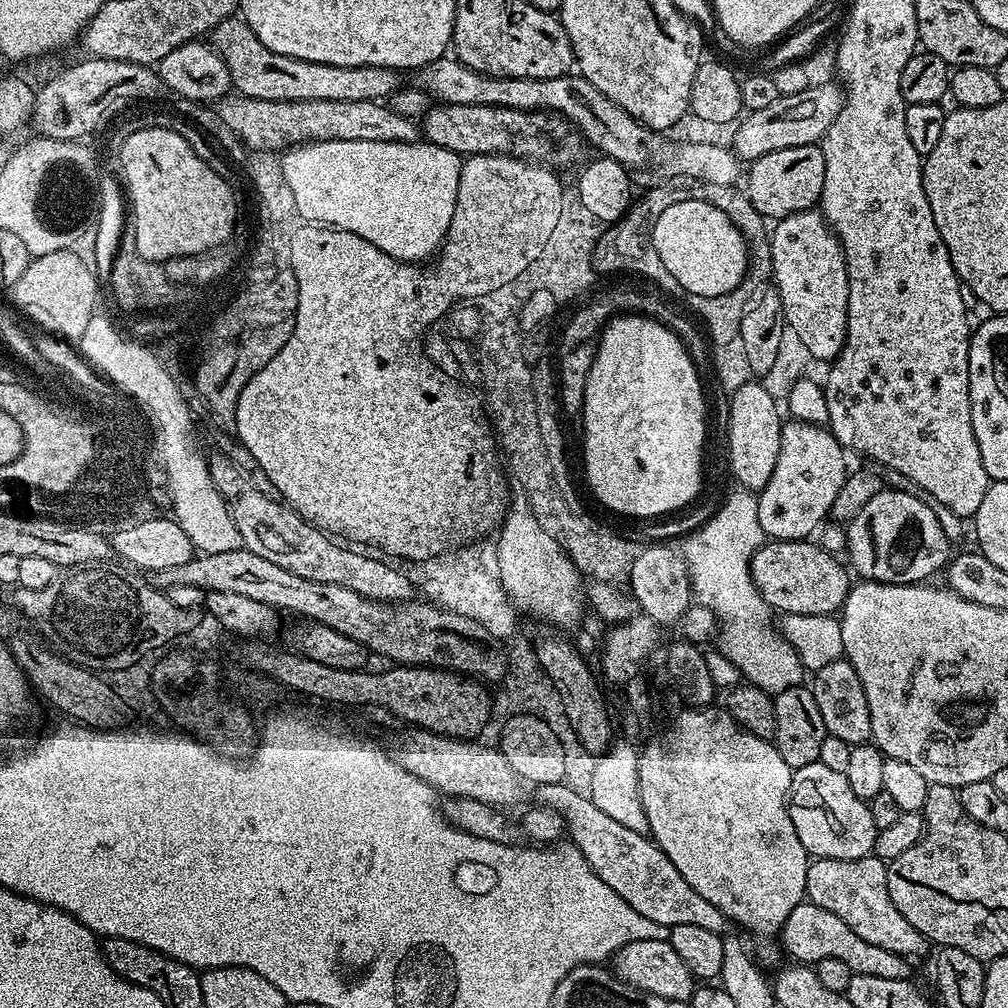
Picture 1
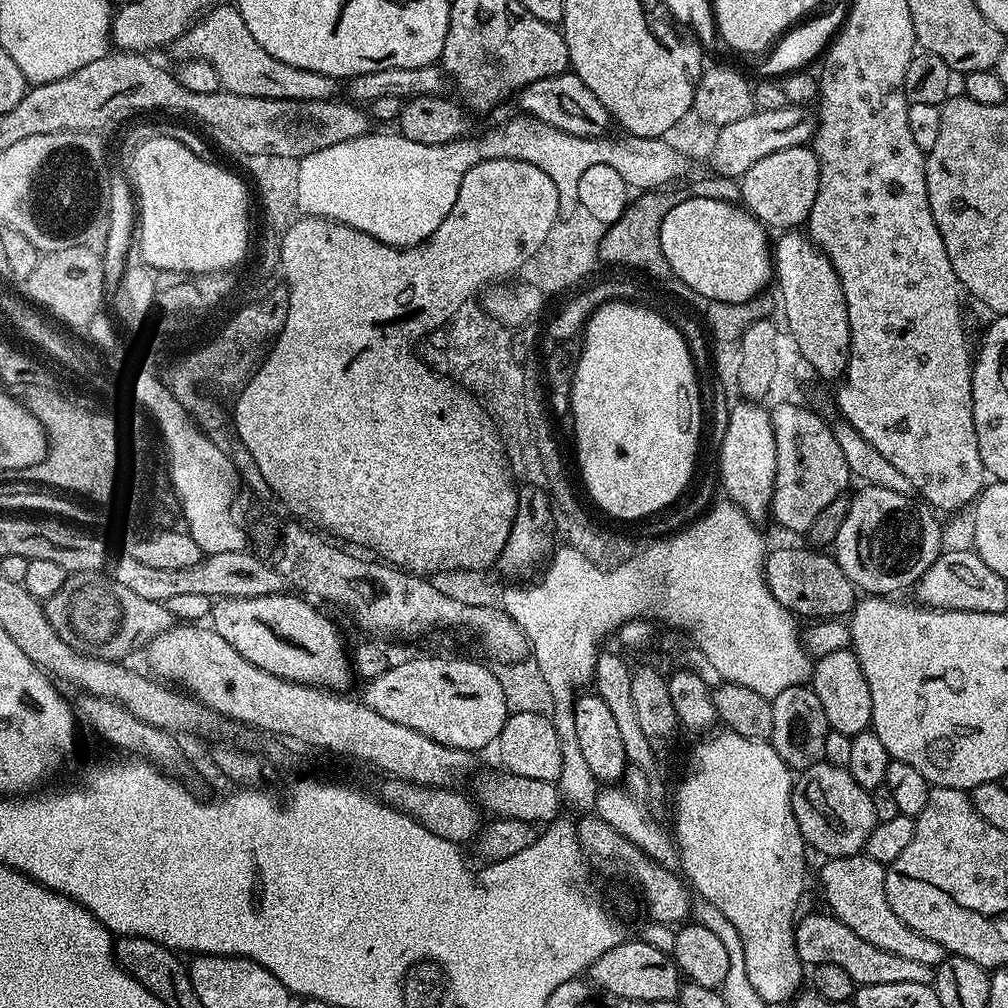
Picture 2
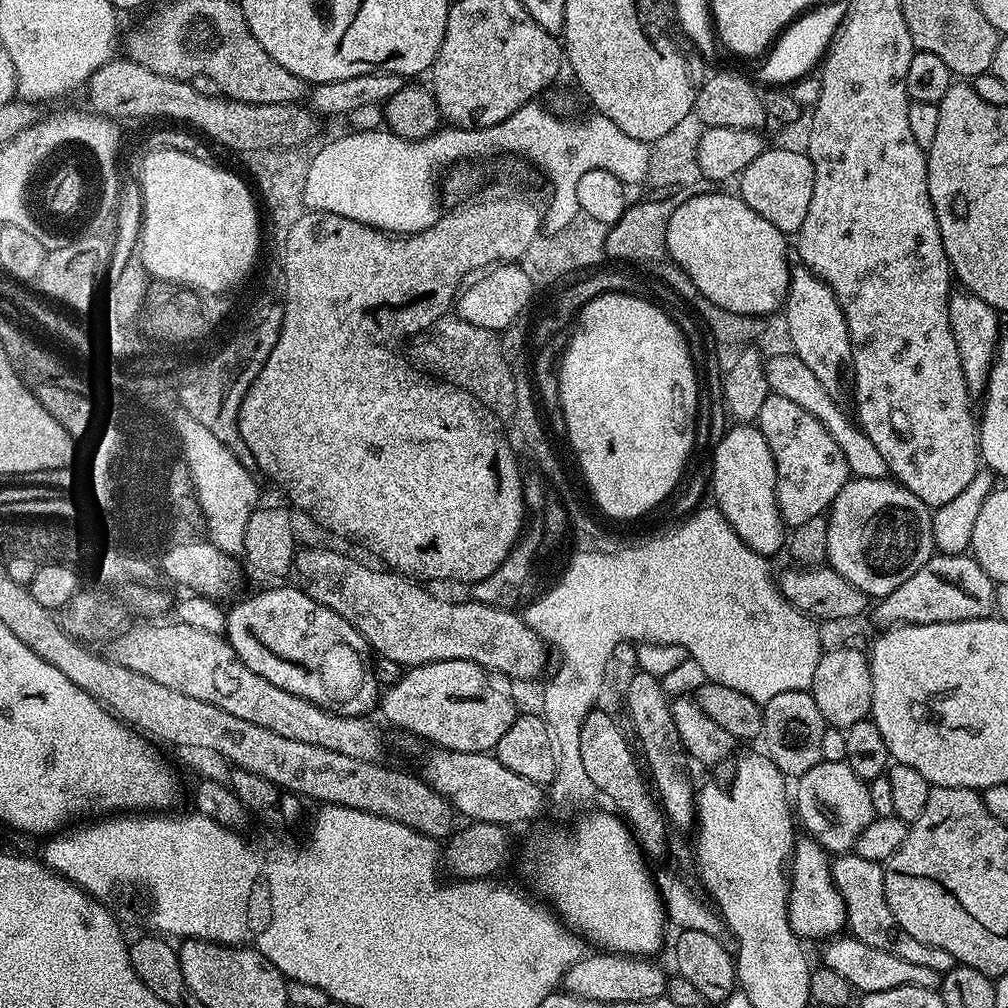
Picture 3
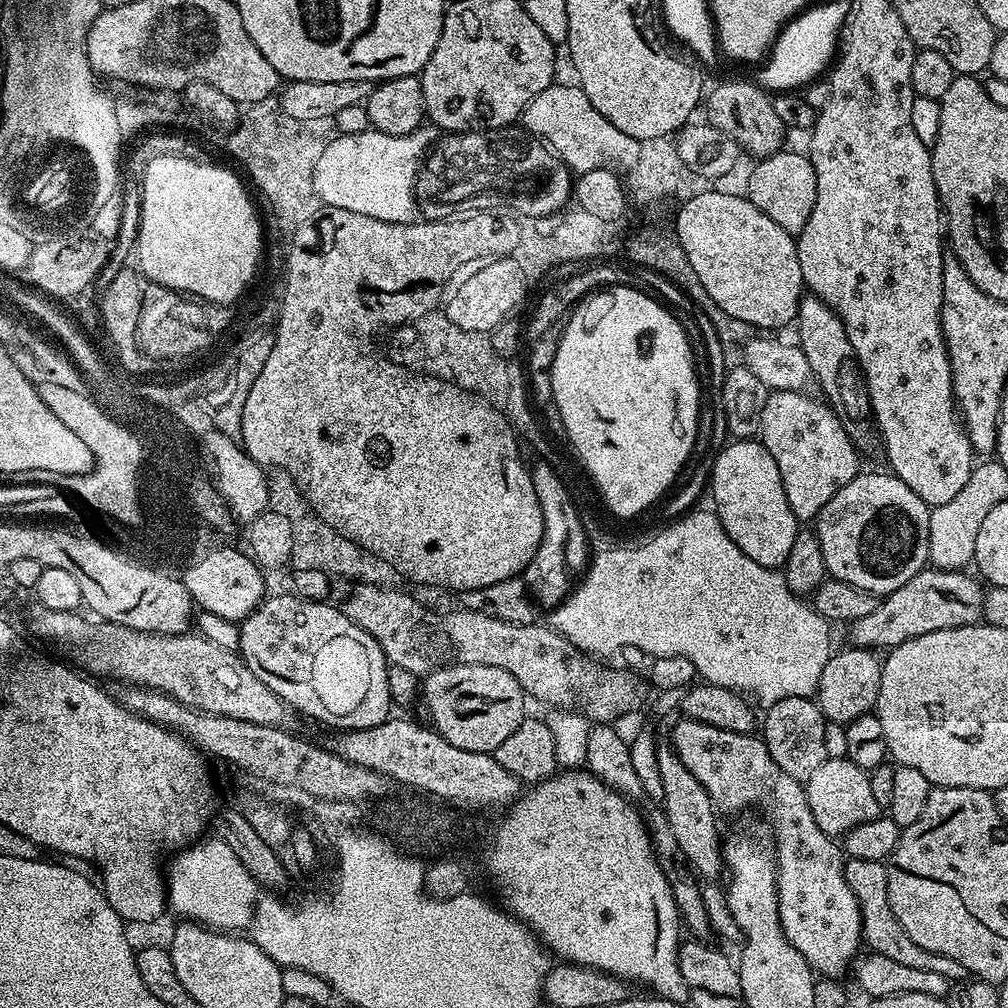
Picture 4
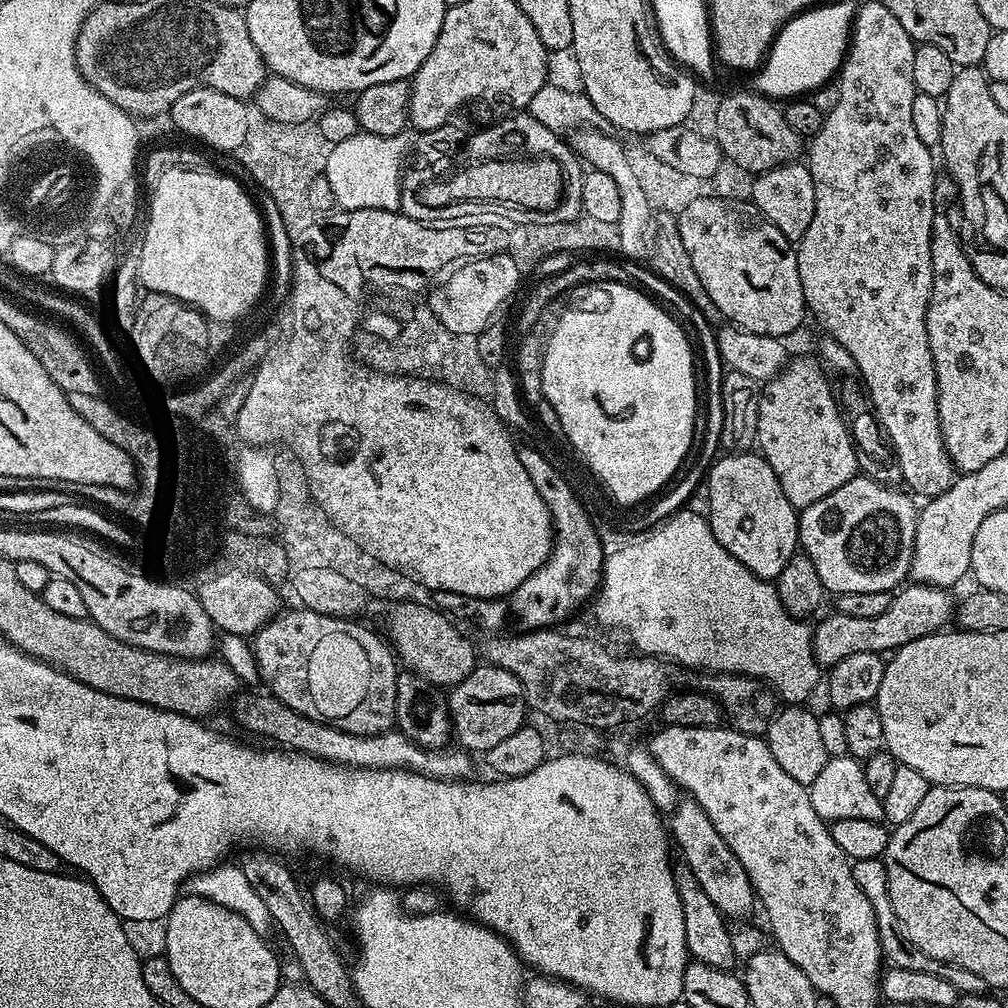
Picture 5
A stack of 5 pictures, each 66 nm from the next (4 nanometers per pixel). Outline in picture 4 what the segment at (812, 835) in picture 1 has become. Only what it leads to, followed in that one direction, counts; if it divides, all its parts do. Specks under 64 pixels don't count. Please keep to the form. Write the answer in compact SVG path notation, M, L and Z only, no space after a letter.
M848 759L824 760L814 774L804 784L804 793L810 806L810 814L814 814L814 822L818 822L818 830L822 830L833 838L843 837L854 826L862 822L876 820L882 815L878 801L870 790L870 778L865 769L854 766Z

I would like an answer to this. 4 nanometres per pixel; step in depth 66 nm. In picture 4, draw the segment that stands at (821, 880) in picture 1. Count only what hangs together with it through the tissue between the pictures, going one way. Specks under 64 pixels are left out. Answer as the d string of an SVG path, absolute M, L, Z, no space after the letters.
M866 858L845 859L844 877L850 882L850 890L854 890L854 898L858 898L860 907L860 925L862 940L868 944L873 953L882 958L890 958L902 966L911 966L914 970L930 970L933 974L942 974L949 982L959 982L969 979L970 973L962 966L962 962L954 962L954 958L939 956L933 952L922 950L906 930L894 918L894 910L888 897L888 865L885 861L866 862Z

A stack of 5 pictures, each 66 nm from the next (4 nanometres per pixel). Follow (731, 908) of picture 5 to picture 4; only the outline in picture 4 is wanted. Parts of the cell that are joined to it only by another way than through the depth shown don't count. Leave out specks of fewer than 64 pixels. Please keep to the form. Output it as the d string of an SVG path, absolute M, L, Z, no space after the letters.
M671 743L657 745L658 770L662 779L663 798L660 801L664 809L670 830L682 849L689 867L701 878L714 878L725 869L722 836L716 826L716 808L708 792L686 766L682 765Z

